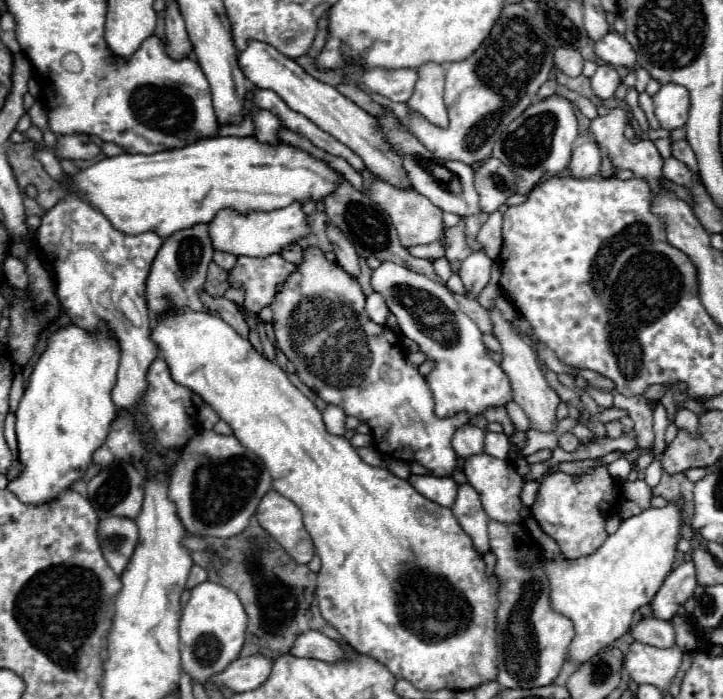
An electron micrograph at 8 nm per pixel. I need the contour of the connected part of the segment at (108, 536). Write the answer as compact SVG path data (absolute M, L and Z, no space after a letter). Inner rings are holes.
M107 517L99 521L99 543L111 569L121 575L137 545L137 525L129 517Z

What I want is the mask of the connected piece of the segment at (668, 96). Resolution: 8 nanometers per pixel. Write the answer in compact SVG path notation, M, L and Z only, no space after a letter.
M665 83L661 89L653 95L655 105L655 117L659 119L659 125L663 129L677 129L687 123L687 109L689 109L689 97L687 89L677 83Z

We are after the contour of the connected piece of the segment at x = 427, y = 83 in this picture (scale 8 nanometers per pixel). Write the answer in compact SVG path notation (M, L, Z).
M423 63L417 69L417 83L407 107L427 117L433 125L447 127L447 111L443 105L443 77L445 71L439 63Z

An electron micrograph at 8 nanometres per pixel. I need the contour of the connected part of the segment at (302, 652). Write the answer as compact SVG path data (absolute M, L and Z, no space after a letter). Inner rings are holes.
M305 631L295 639L295 645L291 649L291 655L295 657L311 657L311 659L321 659L321 661L339 661L345 657L341 645L327 635L319 631Z

